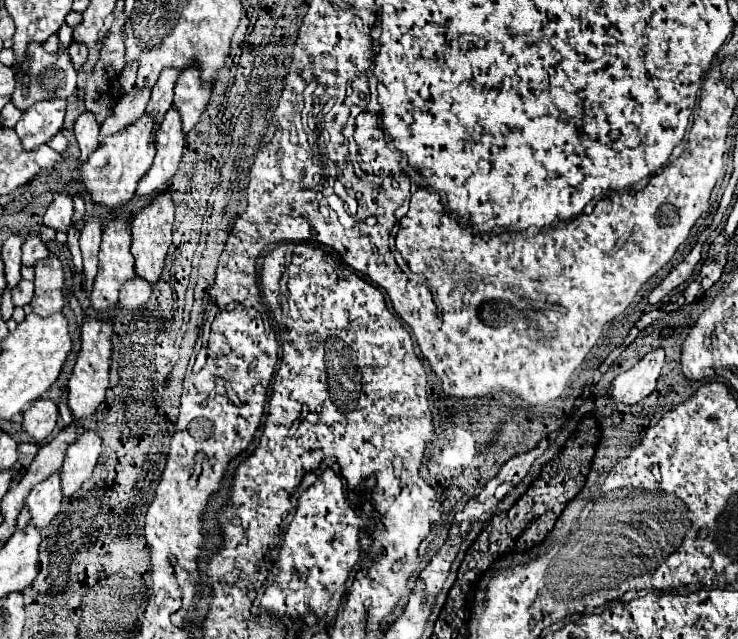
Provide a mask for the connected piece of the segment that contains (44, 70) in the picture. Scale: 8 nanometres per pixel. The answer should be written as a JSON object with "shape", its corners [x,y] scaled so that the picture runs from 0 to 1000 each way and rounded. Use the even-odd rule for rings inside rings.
{"shape":[[[39,70],[39,95],[28,102],[28,114],[23,117],[23,136],[15,149],[15,161],[26,174],[34,174],[50,158],[66,158],[66,152],[91,155],[102,142],[102,124],[104,124],[104,114],[93,95],[91,80],[77,80],[69,86],[56,70]],[[31,142],[37,142],[37,149]]]}

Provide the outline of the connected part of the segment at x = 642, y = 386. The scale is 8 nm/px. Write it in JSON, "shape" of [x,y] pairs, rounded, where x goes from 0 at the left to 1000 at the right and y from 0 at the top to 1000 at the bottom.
{"shape":[[[898,543],[885,546],[860,574],[855,574],[852,581],[833,590],[825,618],[833,628],[852,631],[852,634],[871,628],[888,609],[888,599],[898,577],[898,568],[901,568]]]}

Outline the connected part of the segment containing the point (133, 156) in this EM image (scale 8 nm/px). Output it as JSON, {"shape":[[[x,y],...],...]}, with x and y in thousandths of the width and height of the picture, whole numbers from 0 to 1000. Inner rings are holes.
{"shape":[[[196,180],[186,192],[175,196],[169,205],[156,208],[145,214],[126,243],[115,255],[107,255],[102,261],[102,271],[107,283],[115,293],[115,302],[123,308],[129,321],[150,327],[169,324],[178,308],[183,305],[188,280],[202,268],[202,258],[210,246],[210,214],[205,211],[205,196],[207,189]]]}

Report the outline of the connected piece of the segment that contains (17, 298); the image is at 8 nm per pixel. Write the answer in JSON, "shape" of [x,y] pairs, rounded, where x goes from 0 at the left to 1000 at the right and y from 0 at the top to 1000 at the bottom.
{"shape":[[[28,437],[23,449],[18,449],[15,455],[18,462],[18,477],[37,477],[42,468],[45,468],[45,440],[37,440],[37,437]]]}

